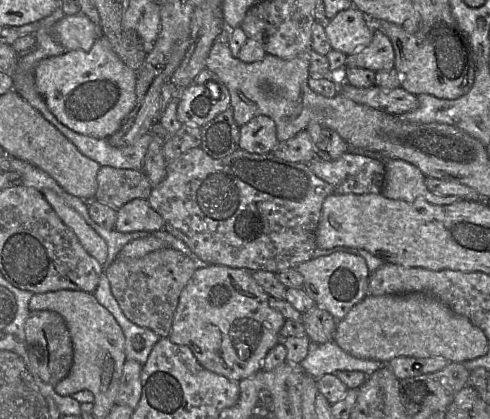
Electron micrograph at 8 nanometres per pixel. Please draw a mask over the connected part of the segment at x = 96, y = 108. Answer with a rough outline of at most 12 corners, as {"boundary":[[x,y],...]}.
{"boundary":[[99,36],[35,67],[47,107],[69,129],[116,133],[137,72]]}

